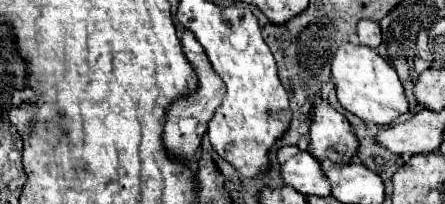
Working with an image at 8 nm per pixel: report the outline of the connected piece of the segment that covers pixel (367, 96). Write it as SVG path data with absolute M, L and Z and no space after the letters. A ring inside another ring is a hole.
M344 43L332 59L332 77L336 79L336 95L340 105L360 117L364 123L390 125L408 111L408 99L404 95L396 69L388 65L376 49Z

